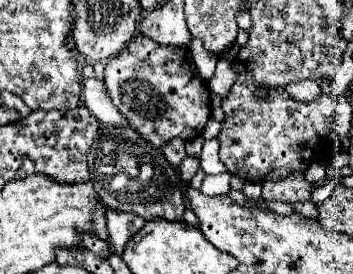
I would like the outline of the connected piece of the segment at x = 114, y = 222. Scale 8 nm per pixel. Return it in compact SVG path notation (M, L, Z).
M109 209L107 211L107 231L109 231L109 243L115 251L115 255L121 257L127 241L139 233L139 229L145 225L145 219L133 215L133 213L123 213Z

